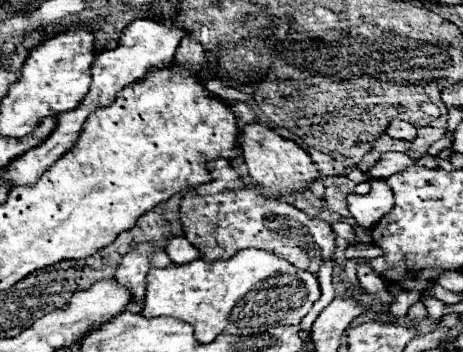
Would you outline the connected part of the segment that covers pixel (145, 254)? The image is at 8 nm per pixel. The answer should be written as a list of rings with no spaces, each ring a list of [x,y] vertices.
[[[142,244],[142,246],[136,246],[134,250],[130,250],[122,258],[122,262],[116,270],[116,280],[132,290],[134,302],[142,302],[144,294],[146,294],[148,272],[156,266],[168,266],[168,264],[172,264],[172,260],[166,254],[166,250],[162,250],[160,246]]]

